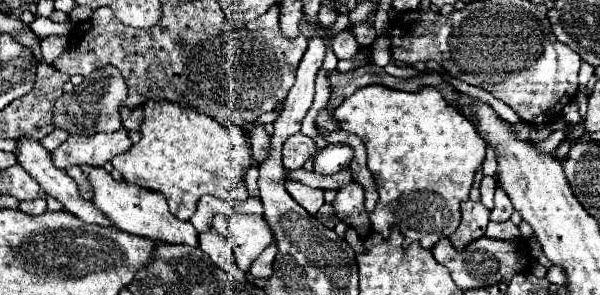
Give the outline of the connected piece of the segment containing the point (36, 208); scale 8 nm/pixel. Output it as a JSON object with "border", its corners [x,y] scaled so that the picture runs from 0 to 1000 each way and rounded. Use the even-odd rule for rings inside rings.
{"border":[[[55,675],[55,681],[38,681],[32,688],[32,708],[52,729],[65,729],[75,715],[75,675]]]}

